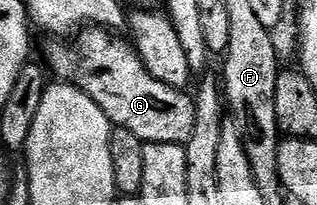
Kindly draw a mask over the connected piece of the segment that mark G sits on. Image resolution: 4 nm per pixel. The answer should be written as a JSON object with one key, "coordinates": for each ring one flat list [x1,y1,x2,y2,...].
{"coordinates":[[83,29,78,32,74,41,52,42,55,44,47,51,48,64,46,63,50,74,56,80,66,81,72,87,78,87,80,91,84,91,106,113,114,126,129,129,129,133,137,133,137,137,141,137,145,145,148,143,185,145,189,137,193,137,194,98,186,90,170,87,153,78,149,69,140,61,134,46,126,38,125,40,114,39,111,35,114,34,107,29]]}

